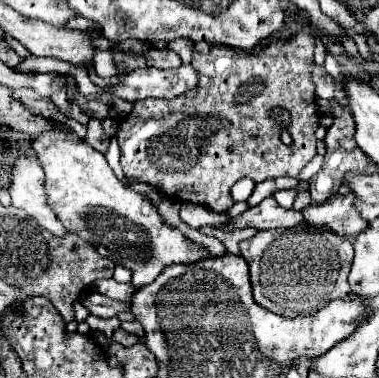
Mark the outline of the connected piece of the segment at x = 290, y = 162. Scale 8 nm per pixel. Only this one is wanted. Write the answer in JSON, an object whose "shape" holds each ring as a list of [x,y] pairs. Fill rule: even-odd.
{"shape":[[[305,29],[303,33],[299,33],[295,39],[291,41],[277,41],[277,43],[271,43],[263,49],[255,49],[255,53],[251,51],[235,51],[235,49],[229,49],[229,47],[213,47],[209,53],[193,53],[193,61],[191,65],[199,71],[199,83],[195,85],[195,89],[167,101],[167,99],[143,99],[139,103],[135,103],[135,109],[131,111],[131,115],[127,119],[121,121],[121,133],[119,133],[119,147],[121,147],[121,167],[123,167],[123,173],[129,175],[129,177],[137,177],[141,179],[143,183],[155,187],[157,191],[161,191],[163,195],[167,197],[175,197],[175,199],[181,199],[185,203],[197,203],[197,205],[207,205],[211,207],[213,211],[219,211],[219,213],[227,213],[231,207],[233,207],[233,199],[231,199],[231,187],[243,179],[243,177],[249,177],[253,179],[255,183],[259,181],[265,181],[265,179],[277,179],[277,177],[297,177],[299,171],[317,155],[315,151],[315,129],[317,129],[317,121],[319,121],[319,107],[315,103],[315,83],[311,79],[311,71],[313,71],[313,51],[315,51],[315,37],[311,35],[309,29]],[[277,111],[285,111],[289,113],[289,125],[287,125],[287,131],[291,133],[293,137],[293,143],[287,147],[281,143],[281,123],[273,119],[273,113]]]}

